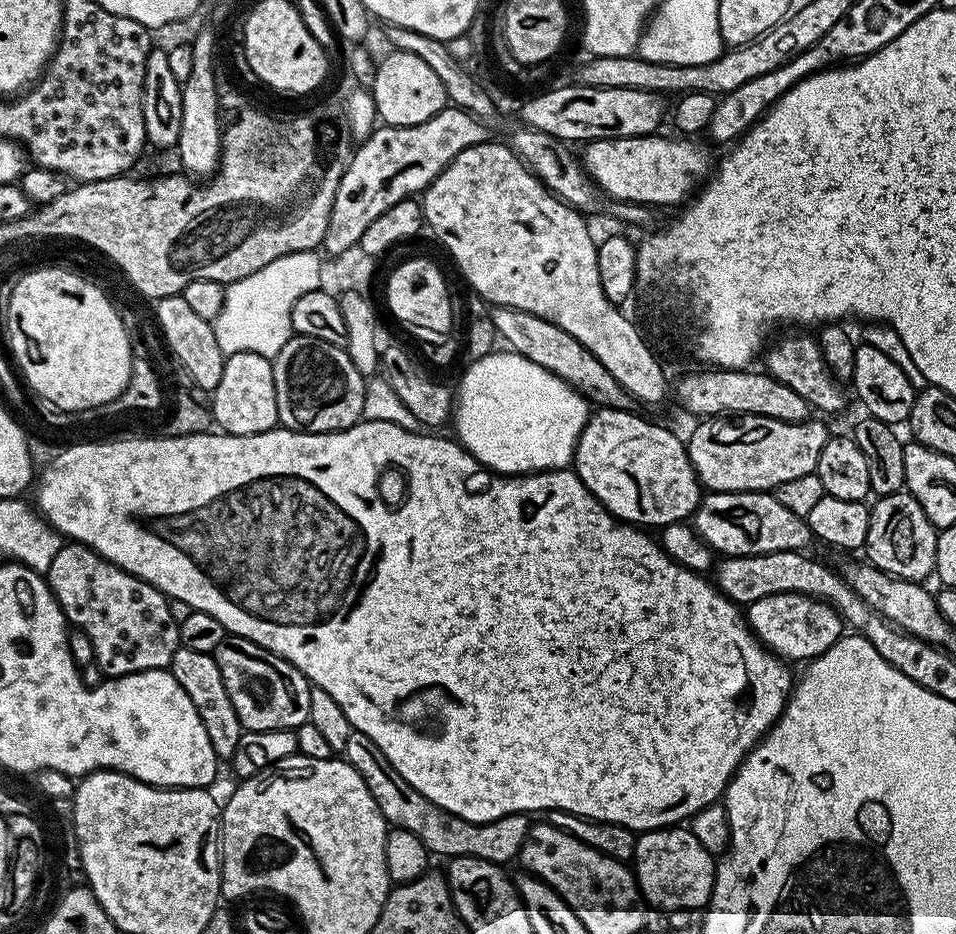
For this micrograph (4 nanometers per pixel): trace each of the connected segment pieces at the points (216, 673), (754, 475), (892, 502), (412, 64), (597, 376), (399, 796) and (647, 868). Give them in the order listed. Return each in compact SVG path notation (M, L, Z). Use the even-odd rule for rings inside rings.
M177 648L170 671L178 678L178 686L186 690L190 702L194 702L194 710L198 710L198 718L202 718L202 726L206 726L206 734L210 738L210 746L214 746L214 754L221 761L231 761L234 750L238 750L238 738L241 734L238 714L234 714L234 706L226 694L226 682L222 682L222 670L218 670L215 655L202 650L186 650Z
M713 416L697 424L700 425L693 430L692 437L686 440L688 457L701 485L713 492L767 492L782 482L790 482L790 478L802 478L802 474L816 471L822 446L830 439L827 426L815 418L791 424L761 416Z
M906 490L895 492L889 496L881 496L875 502L877 504L873 503L870 508L870 530L866 534L866 542L863 546L863 551L868 552L867 563L896 577L897 580L927 581L927 576L931 577L936 570L938 530L932 525L930 518L926 518L926 510L922 510L922 506L918 506L918 498L914 498Z
M397 50L390 52L384 61L381 59L377 63L376 77L370 85L377 117L390 126L418 126L426 122L426 118L434 118L434 114L446 106L444 87L438 82L438 74L414 54Z
M499 306L491 309L490 315L494 322L494 330L501 341L505 340L511 351L517 352L522 358L530 358L540 368L545 368L562 378L575 388L581 396L587 398L593 405L606 408L622 408L625 410L633 407L634 401L627 390L618 384L614 374L578 342L562 326L554 326L554 322L546 322L546 318L538 318L538 314L526 314L526 310L514 310Z
M352 731L342 756L349 766L358 770L362 782L366 782L366 790L370 790L378 810L389 825L410 830L410 834L418 834L418 838L422 838L433 857L469 856L501 866L508 866L511 860L513 863L519 857L522 842L526 842L526 834L530 827L529 817L525 813L515 812L485 824L475 824L466 818L458 818L458 814L443 812L438 805L430 802L430 798L414 790L414 786L410 786L410 782L406 782L406 778L398 774L398 770L394 770L386 754L378 750L378 746L365 732Z
M684 826L656 828L653 832L643 833L636 842L634 875L640 886L640 894L653 909L664 908L665 913L683 908L703 909L712 899L712 888L716 884L716 865L717 861L706 850L706 846L702 846L702 842L698 842L698 838L694 838L691 830Z

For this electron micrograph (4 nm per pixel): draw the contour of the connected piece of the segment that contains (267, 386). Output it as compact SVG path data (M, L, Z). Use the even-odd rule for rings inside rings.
M239 352L227 357L222 370L222 382L210 394L210 411L215 427L230 436L253 436L271 432L280 415L274 390L272 360L262 354Z

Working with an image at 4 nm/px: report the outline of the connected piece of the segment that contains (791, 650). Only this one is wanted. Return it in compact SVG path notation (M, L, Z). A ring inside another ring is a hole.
M797 592L758 598L758 602L747 605L746 619L760 643L786 662L811 662L830 650L830 646L834 646L846 632L844 619L824 600L816 600Z

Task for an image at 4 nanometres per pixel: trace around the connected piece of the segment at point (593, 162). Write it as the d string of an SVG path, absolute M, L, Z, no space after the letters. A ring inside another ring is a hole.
M653 134L650 136L623 136L622 138L610 138L609 140L589 140L583 145L584 156L582 152L582 163L585 172L587 172L594 184L597 184L600 191L605 196L613 200L629 200L630 202L638 202L649 206L661 206L660 204L680 204L683 205L709 179L710 164L708 168L708 152L700 144L695 144L692 138L676 138L680 140L671 140L668 136L660 136L661 134Z

